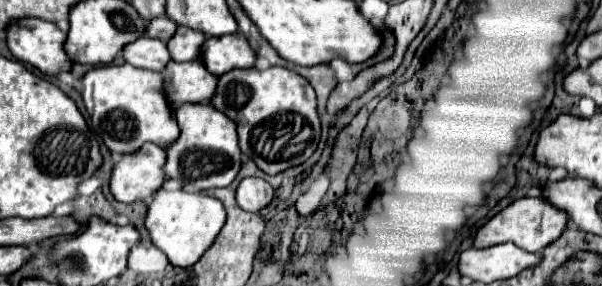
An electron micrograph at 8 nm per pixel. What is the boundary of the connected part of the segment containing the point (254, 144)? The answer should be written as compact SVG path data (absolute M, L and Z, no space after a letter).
M269 67L265 71L233 69L233 71L219 77L217 91L209 103L237 123L239 147L241 147L243 155L253 159L257 163L257 167L261 171L265 171L267 175L277 175L285 169L305 163L307 161L307 147L309 147L309 157L311 157L319 145L321 119L317 115L315 91L301 75L297 75L291 69L285 69L285 67Z

